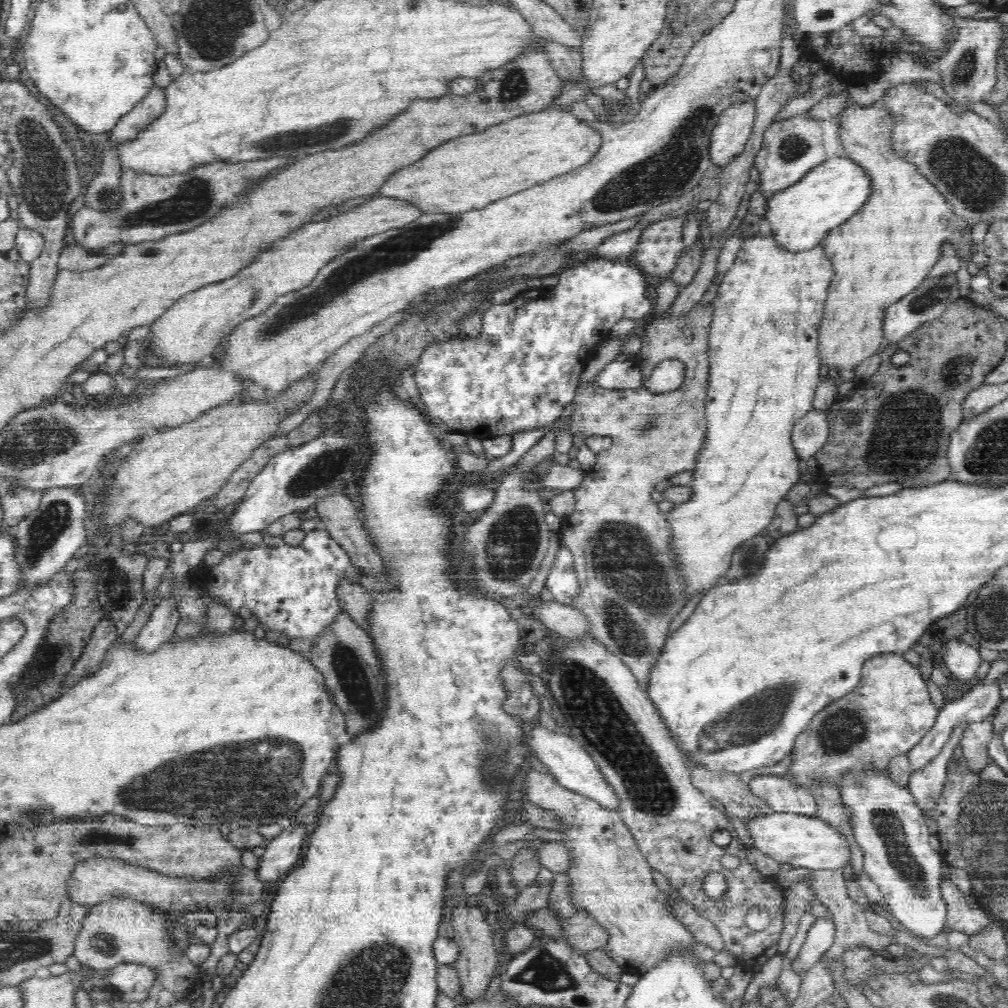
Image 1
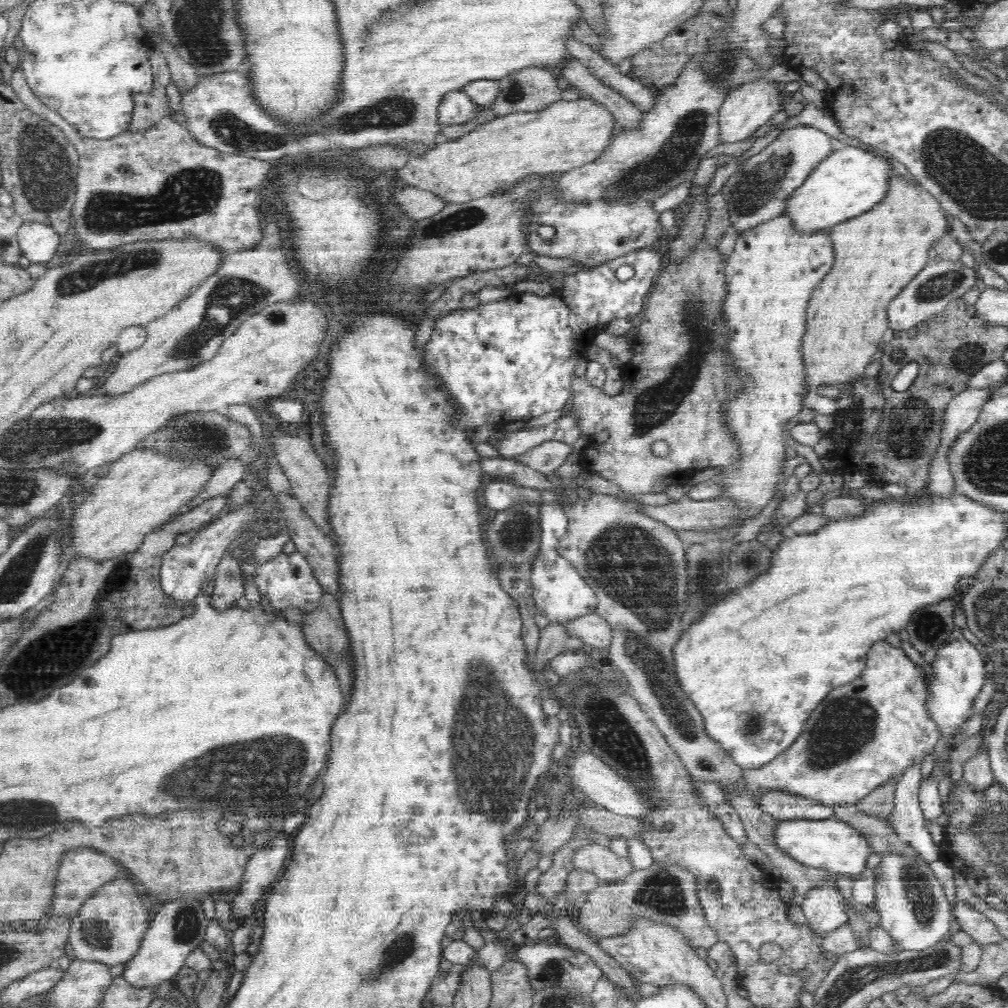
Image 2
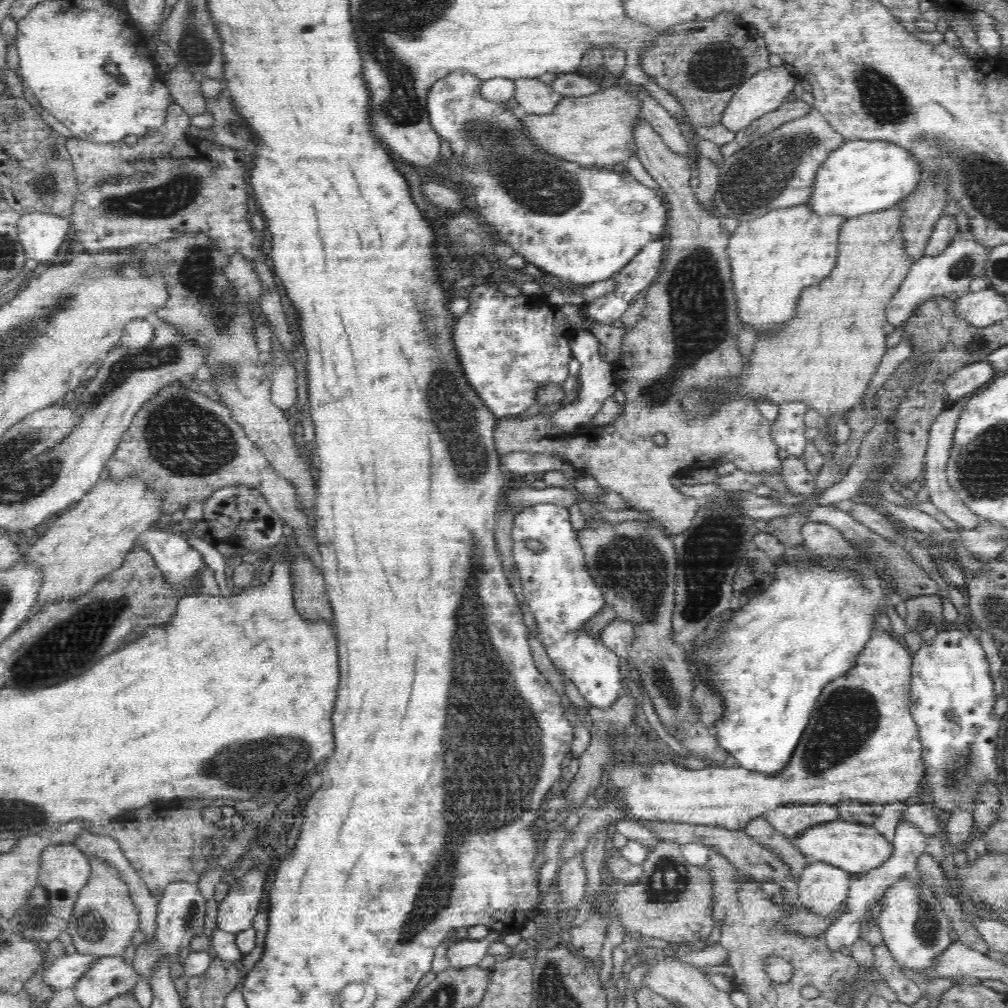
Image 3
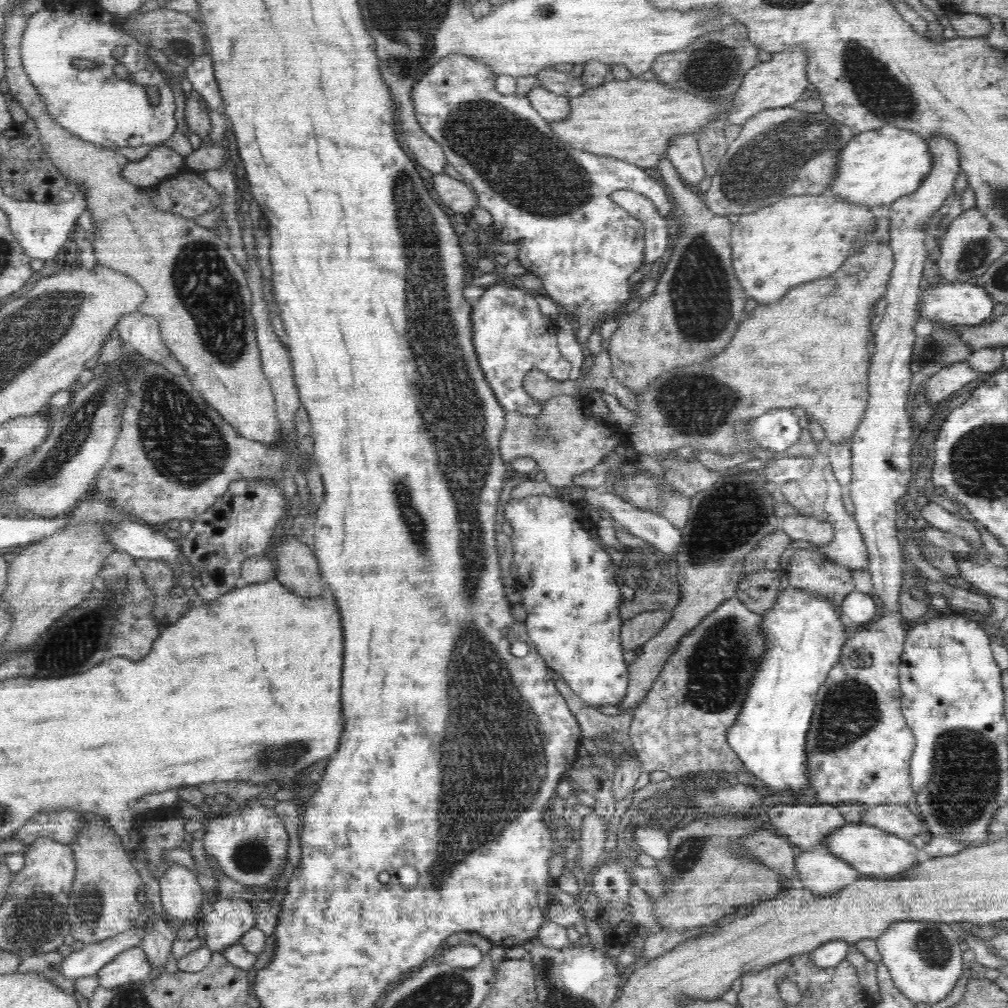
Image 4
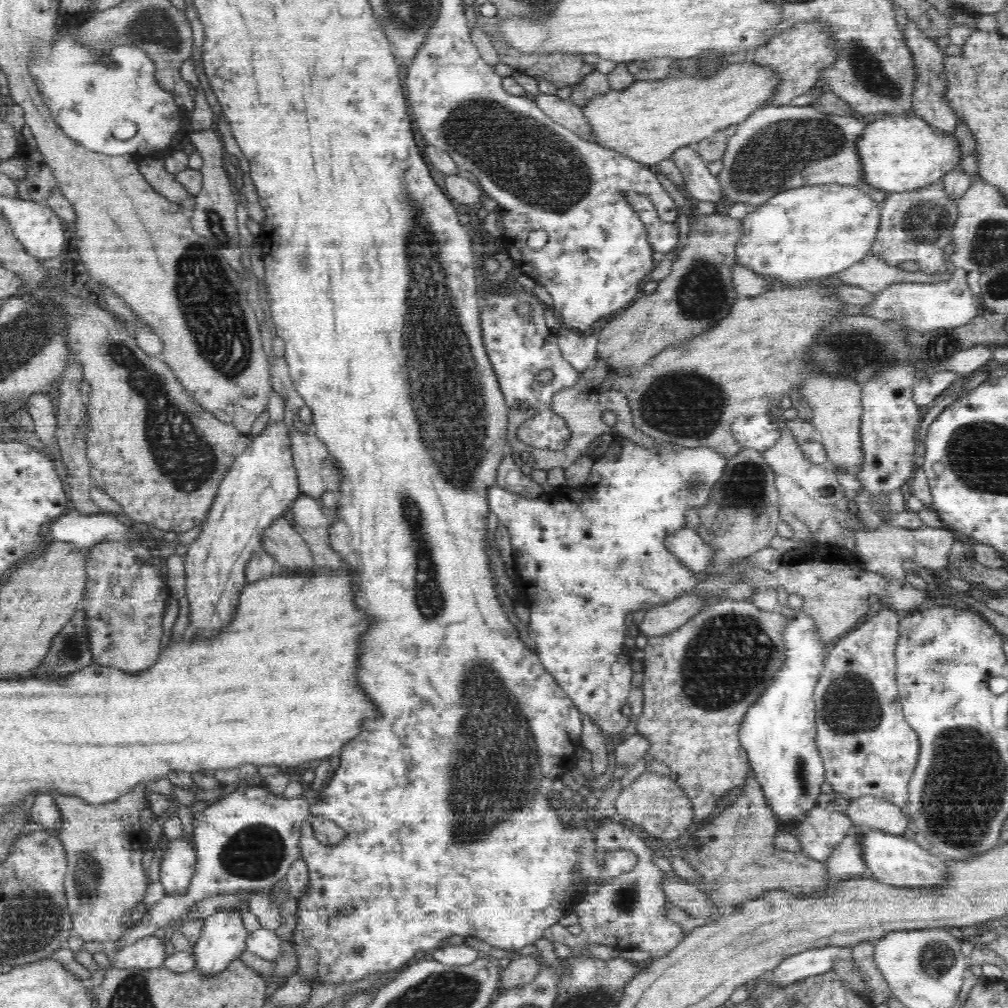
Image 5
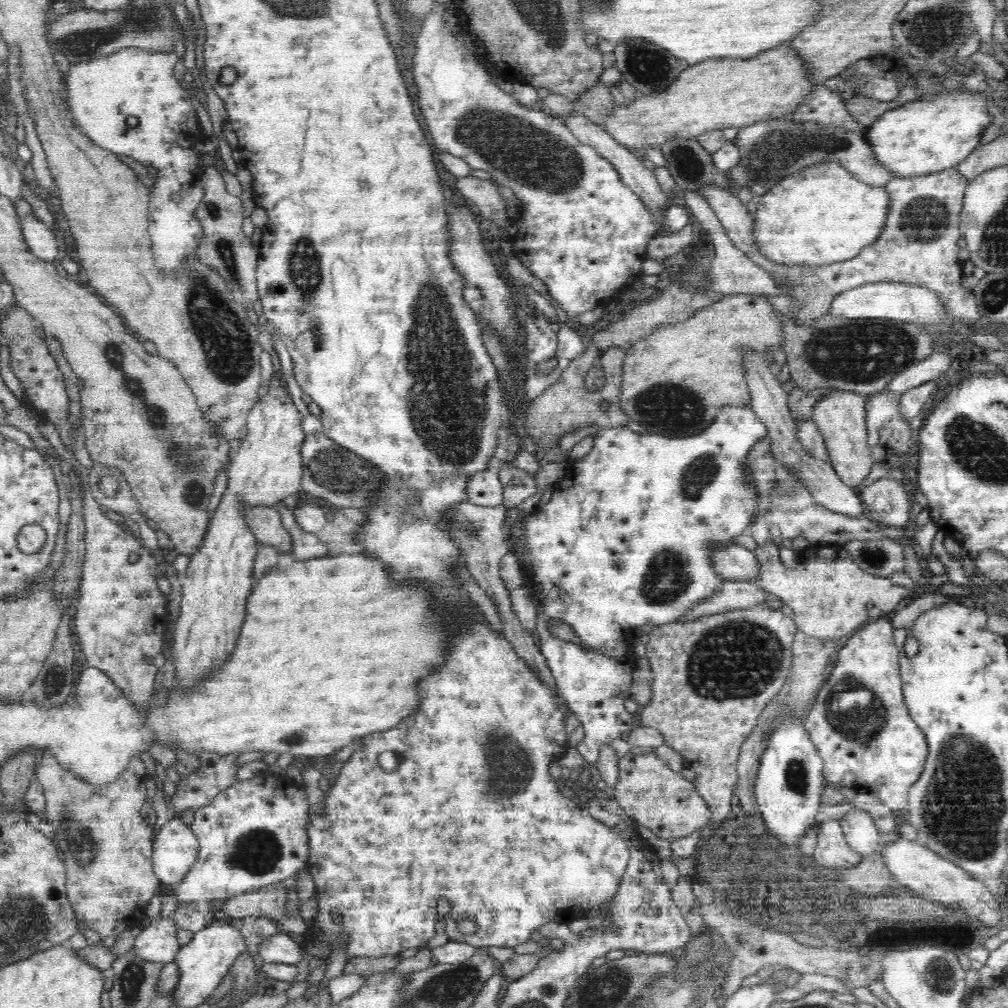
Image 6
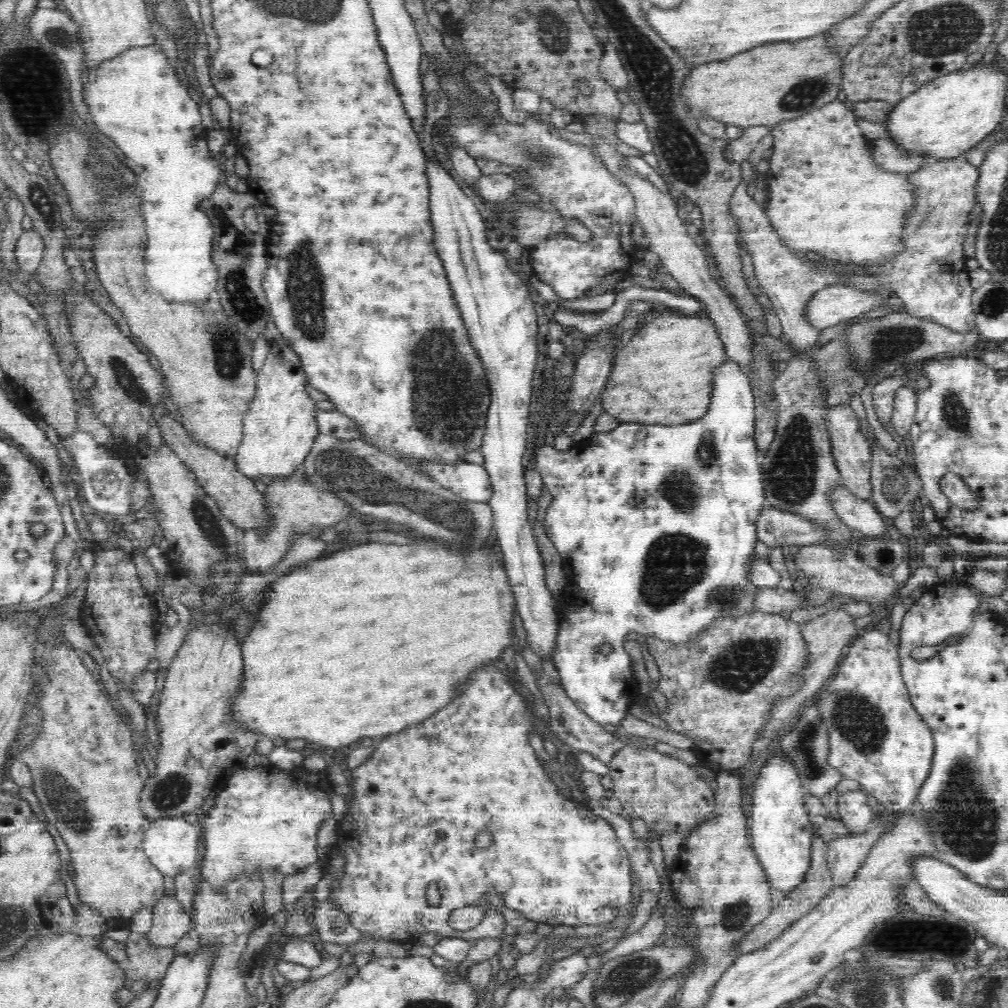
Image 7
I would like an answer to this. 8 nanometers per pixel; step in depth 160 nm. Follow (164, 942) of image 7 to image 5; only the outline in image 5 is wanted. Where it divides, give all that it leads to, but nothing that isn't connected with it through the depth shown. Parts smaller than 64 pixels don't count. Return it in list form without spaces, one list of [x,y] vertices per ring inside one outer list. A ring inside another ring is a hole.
[[[155,935],[144,936],[134,944],[113,952],[111,966],[118,970],[128,968],[158,968],[166,960],[165,945]]]

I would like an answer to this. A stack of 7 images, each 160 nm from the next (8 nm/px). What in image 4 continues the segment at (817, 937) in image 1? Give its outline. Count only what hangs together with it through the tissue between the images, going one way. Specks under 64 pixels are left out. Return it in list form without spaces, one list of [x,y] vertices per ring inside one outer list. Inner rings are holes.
[[[818,850],[797,852],[795,869],[800,888],[818,897],[832,897],[862,876],[851,864]]]

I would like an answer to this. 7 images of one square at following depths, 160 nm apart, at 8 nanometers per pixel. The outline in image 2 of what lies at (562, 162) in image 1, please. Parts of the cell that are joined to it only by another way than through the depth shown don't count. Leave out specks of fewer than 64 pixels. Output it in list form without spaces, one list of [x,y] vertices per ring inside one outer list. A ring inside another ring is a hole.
[[[587,97],[578,100],[562,100],[552,103],[546,108],[532,112],[513,112],[502,117],[496,117],[483,125],[478,125],[474,132],[466,133],[455,140],[438,141],[434,148],[424,155],[411,158],[401,169],[397,169],[402,186],[413,186],[433,192],[447,204],[462,204],[470,200],[498,194],[499,190],[508,184],[522,180],[531,173],[561,174],[578,168],[599,158],[613,139],[613,113]]]

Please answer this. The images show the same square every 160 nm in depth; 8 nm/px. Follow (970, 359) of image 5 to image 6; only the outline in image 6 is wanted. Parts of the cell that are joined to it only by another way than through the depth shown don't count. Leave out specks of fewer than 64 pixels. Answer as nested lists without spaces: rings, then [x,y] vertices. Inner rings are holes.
[[[936,352],[936,354],[932,354],[932,356],[901,370],[890,380],[886,389],[896,394],[906,392],[915,386],[937,379],[940,374],[950,370],[952,362],[954,362],[954,358],[950,354],[938,354]]]

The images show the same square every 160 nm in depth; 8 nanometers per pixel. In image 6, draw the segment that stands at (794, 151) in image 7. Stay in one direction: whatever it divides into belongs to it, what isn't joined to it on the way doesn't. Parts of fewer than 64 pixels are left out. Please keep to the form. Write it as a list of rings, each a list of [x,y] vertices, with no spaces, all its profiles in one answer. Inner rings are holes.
[[[824,85],[817,86],[813,94],[806,98],[793,112],[796,122],[814,122],[824,125],[842,126],[848,131],[864,132],[866,126],[850,116],[840,93],[830,91]],[[822,162],[784,178],[761,195],[754,212],[753,236],[756,237],[757,248],[774,264],[806,264],[819,268],[858,256],[865,246],[877,240],[885,227],[888,212],[889,193],[884,186],[870,186],[856,180],[838,162]]]

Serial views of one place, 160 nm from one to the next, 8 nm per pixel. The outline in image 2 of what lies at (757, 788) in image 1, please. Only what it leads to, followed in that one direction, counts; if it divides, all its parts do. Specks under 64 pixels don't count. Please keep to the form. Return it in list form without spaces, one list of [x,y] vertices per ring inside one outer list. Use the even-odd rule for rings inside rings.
[[[766,792],[760,805],[764,812],[783,823],[786,820],[834,819],[834,806],[791,795],[790,792]]]

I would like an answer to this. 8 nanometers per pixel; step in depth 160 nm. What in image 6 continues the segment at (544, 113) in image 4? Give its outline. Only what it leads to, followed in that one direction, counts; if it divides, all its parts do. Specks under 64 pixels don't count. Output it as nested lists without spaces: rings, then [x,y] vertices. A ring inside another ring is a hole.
[[[578,111],[568,113],[563,118],[563,123],[574,133],[574,136],[581,143],[592,145],[602,158],[610,161],[610,163],[614,165],[614,169],[616,169],[616,172],[620,175],[622,182],[626,184],[634,194],[638,195],[638,198],[642,199],[642,203],[644,203],[648,209],[658,208],[658,210],[662,210],[662,208],[668,208],[668,204],[672,205],[671,201],[666,198],[666,194],[662,192],[662,188],[660,188],[654,171],[650,171],[650,169],[646,168],[644,163],[642,163],[641,155],[630,151],[625,146],[616,142],[602,126],[588,120],[588,118]]]

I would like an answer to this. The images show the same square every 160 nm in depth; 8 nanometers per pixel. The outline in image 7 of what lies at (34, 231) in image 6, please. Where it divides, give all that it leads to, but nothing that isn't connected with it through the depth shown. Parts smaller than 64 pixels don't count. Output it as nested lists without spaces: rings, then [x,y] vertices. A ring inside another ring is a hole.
[[[31,228],[15,237],[15,240],[14,253],[22,273],[33,274],[40,267],[42,256],[44,256],[44,239]]]

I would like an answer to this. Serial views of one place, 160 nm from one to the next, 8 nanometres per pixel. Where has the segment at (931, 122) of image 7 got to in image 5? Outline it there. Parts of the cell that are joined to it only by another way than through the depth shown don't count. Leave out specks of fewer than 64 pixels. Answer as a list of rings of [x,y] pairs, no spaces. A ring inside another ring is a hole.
[[[881,116],[864,128],[857,140],[862,180],[884,192],[910,192],[934,183],[956,168],[961,158],[955,133],[937,132],[920,116]]]

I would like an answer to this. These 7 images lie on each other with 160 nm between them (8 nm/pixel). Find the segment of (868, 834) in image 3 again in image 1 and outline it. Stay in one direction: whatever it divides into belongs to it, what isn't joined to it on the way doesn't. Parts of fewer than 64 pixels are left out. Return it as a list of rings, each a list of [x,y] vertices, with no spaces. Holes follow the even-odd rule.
[[[771,813],[760,819],[748,820],[746,828],[752,838],[753,848],[766,854],[771,861],[792,864],[796,868],[810,868],[814,871],[836,870],[850,863],[850,849],[846,838],[820,819],[793,813]]]

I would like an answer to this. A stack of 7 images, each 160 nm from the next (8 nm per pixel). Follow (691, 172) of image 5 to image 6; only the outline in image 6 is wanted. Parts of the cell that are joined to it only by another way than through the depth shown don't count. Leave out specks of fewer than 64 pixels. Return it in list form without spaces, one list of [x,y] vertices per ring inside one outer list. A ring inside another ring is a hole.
[[[956,166],[920,176],[894,177],[885,186],[889,193],[889,212],[877,240],[865,246],[858,256],[850,260],[819,268],[806,264],[774,264],[773,260],[766,257],[757,248],[756,237],[753,236],[754,214],[746,209],[746,203],[738,199],[738,191],[708,186],[704,188],[704,197],[736,247],[766,271],[784,289],[786,296],[798,302],[799,310],[795,313],[796,317],[792,318],[798,326],[809,325],[816,319],[830,315],[831,302],[840,292],[864,284],[896,282],[934,291],[939,300],[943,301],[947,316],[951,317],[950,322],[964,320],[962,324],[968,327],[972,326],[972,322],[980,321],[973,290],[964,290],[960,284],[962,264],[958,259],[960,246],[956,246],[962,236],[958,227],[968,183],[969,180],[957,171]]]

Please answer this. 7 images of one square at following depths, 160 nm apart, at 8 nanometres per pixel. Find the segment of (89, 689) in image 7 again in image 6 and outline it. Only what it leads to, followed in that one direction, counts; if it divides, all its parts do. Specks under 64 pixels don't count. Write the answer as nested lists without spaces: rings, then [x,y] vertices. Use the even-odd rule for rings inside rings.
[[[46,754],[36,770],[36,780],[42,786],[46,800],[46,822],[56,831],[59,846],[66,869],[66,891],[80,928],[88,926],[102,936],[118,936],[128,930],[132,920],[138,920],[132,910],[145,910],[148,900],[154,898],[156,888],[161,880],[156,878],[152,864],[152,827],[144,822],[142,806],[146,801],[147,790],[145,779],[148,772],[140,758],[134,757],[132,766],[106,788],[98,788],[92,784],[84,784],[72,776],[72,772],[64,770],[50,754]]]

